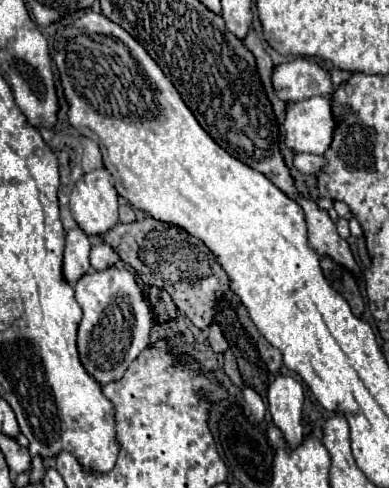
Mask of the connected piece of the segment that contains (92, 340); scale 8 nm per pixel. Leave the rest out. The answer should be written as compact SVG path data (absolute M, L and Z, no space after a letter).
M108 267L104 271L92 271L78 279L74 285L76 301L84 311L78 327L78 351L86 371L106 385L124 375L128 365L140 355L150 341L152 311L144 291L140 289L136 275L130 267Z

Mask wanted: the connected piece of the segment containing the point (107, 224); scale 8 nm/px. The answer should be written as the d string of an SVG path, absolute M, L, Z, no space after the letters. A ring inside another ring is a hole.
M104 167L86 173L76 183L70 211L86 235L104 235L118 223L118 193Z

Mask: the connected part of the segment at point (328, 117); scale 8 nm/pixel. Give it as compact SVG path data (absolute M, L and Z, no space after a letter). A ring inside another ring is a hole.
M310 97L288 105L286 145L296 153L324 155L332 145L336 117L332 117L330 97Z

